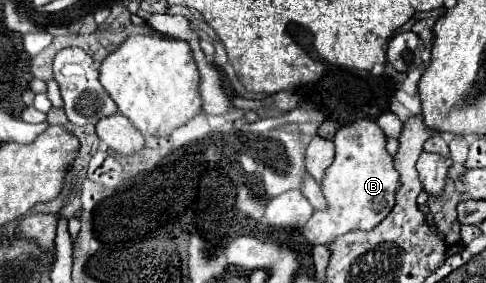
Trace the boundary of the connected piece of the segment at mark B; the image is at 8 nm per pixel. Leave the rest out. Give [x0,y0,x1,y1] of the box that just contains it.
[300,119,400,245]

